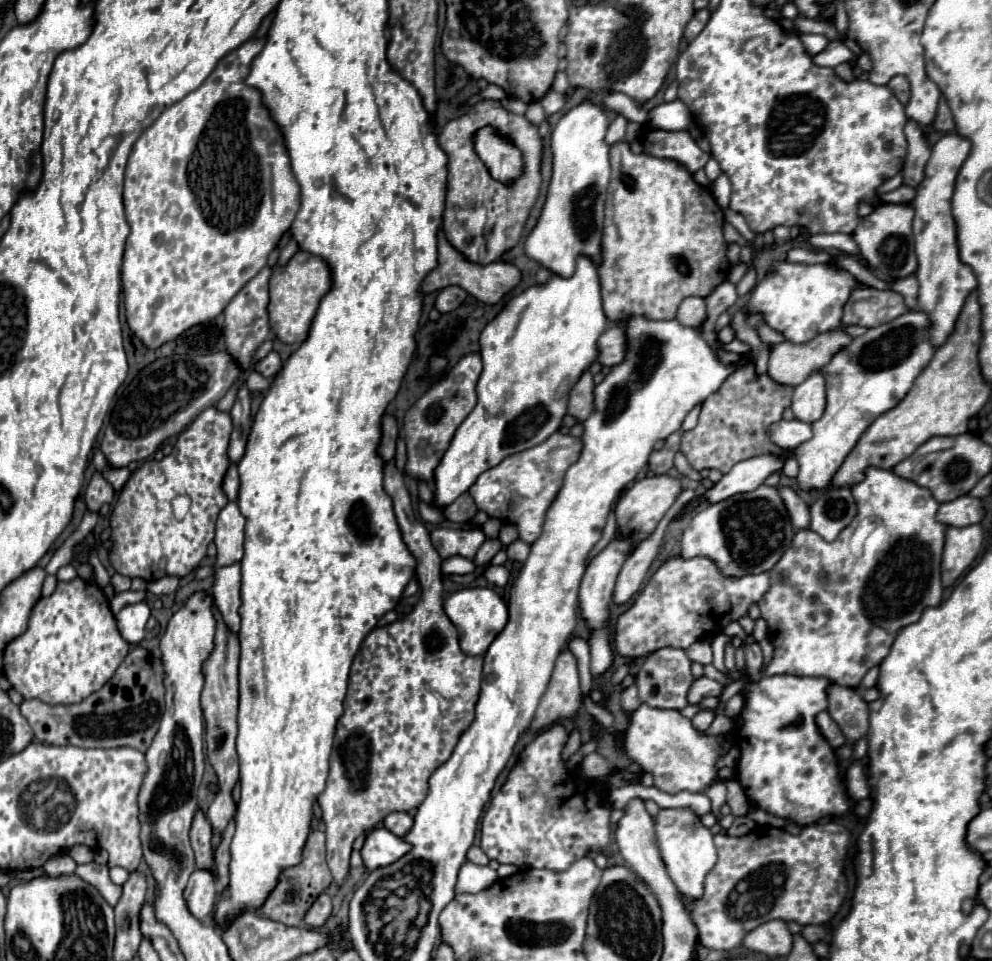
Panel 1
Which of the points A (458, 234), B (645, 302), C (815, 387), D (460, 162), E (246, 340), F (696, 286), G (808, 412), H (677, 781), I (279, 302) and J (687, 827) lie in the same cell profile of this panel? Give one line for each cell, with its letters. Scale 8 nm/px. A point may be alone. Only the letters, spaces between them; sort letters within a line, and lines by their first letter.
A D
B F
C G
E
H
I
J

